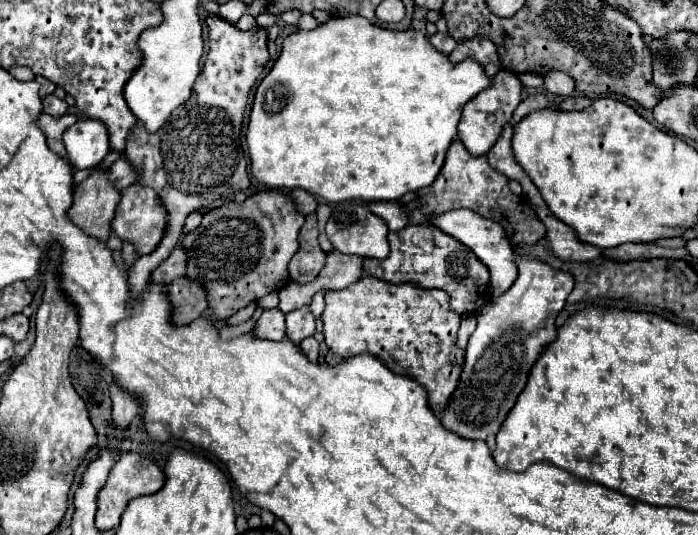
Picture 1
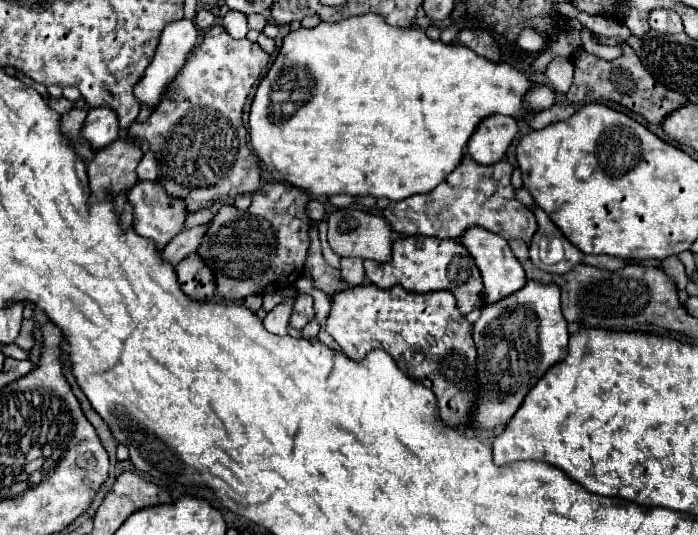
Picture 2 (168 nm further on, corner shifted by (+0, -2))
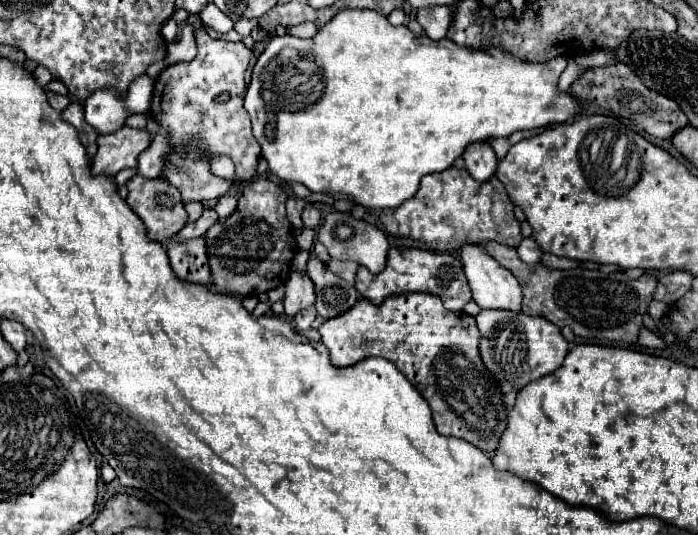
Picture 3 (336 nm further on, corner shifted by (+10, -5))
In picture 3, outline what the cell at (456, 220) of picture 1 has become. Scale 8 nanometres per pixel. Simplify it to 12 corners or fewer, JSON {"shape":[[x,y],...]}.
{"shape":[[462,246],[472,300],[520,312],[522,288],[480,246]]}

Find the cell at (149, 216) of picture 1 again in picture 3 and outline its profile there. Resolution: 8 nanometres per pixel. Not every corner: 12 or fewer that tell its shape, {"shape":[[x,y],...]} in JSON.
{"shape":[[136,174],[126,202],[150,238],[166,242],[188,222],[180,192]]}

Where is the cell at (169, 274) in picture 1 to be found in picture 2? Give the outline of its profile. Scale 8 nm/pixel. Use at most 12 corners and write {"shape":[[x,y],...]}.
{"shape":[[208,225],[186,229],[164,249],[162,259],[178,265],[194,253]]}

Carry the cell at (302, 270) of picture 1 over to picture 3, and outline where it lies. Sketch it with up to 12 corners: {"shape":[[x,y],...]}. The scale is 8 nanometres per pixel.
{"shape":[[316,256],[306,272],[324,320],[356,304],[358,290]]}

